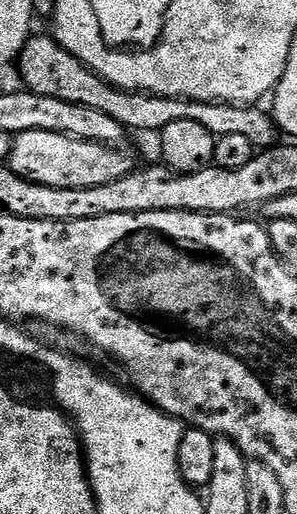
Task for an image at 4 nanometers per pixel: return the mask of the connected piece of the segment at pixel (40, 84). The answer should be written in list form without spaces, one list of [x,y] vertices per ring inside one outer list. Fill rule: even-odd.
[[[30,35],[25,48],[20,54],[21,80],[28,91],[59,98],[63,102],[71,102],[79,106],[91,106],[95,110],[103,110],[110,118],[115,118],[130,133],[153,132],[161,133],[171,122],[199,122],[213,136],[223,134],[243,134],[253,143],[254,149],[272,148],[278,143],[279,129],[272,115],[261,106],[244,104],[220,104],[214,100],[180,100],[166,96],[151,96],[148,92],[129,92],[126,88],[115,88],[101,79],[97,73],[75,54],[67,51],[52,35]]]

